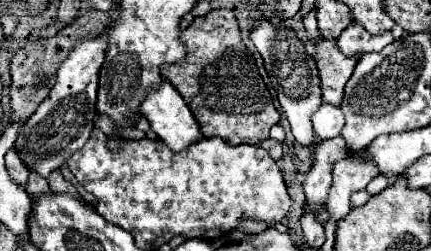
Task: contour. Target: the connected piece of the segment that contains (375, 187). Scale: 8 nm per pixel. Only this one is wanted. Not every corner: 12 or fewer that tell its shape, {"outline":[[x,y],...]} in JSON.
{"outline":[[379,174],[367,184],[371,196],[389,186],[389,178]]}

